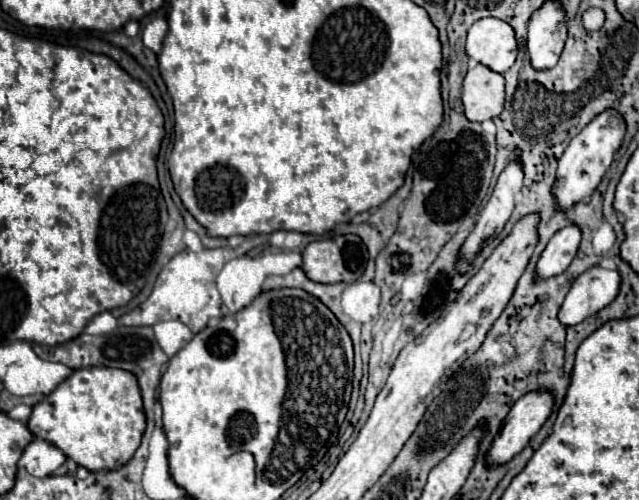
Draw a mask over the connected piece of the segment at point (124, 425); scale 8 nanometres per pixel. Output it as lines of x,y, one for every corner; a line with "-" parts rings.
79,368
33,408
27,426
37,438
55,444
91,472
121,468
135,454
145,432
137,378
121,368

